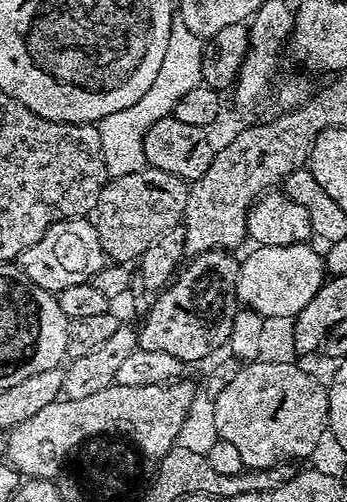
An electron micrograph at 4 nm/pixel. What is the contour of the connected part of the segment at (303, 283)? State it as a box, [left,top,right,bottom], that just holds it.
[237,242,327,322]

